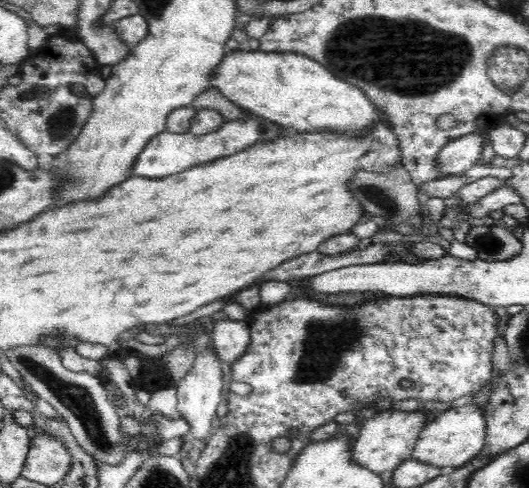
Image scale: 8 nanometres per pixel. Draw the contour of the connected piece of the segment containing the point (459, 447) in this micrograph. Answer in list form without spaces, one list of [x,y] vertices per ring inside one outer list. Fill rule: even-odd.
[[[461,401],[441,415],[429,419],[420,431],[412,457],[447,471],[471,461],[477,453],[481,453],[485,441],[487,441],[487,433],[485,433],[483,409],[478,404]]]

